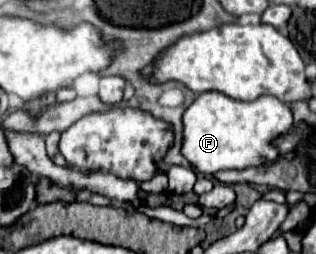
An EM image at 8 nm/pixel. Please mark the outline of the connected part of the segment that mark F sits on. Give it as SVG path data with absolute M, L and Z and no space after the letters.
M207 91L197 95L183 113L181 155L205 175L213 175L221 169L259 167L263 161L273 161L277 157L277 149L271 143L277 135L289 133L291 127L291 109L277 97L261 95L259 99L245 103L219 91Z

